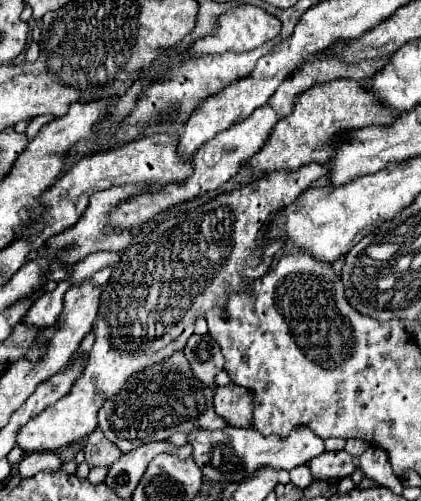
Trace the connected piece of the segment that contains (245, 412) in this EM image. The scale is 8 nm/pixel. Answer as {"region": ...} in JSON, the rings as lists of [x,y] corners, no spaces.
{"region":[[[236,384],[218,386],[214,390],[214,410],[234,428],[250,426],[250,392]]]}

